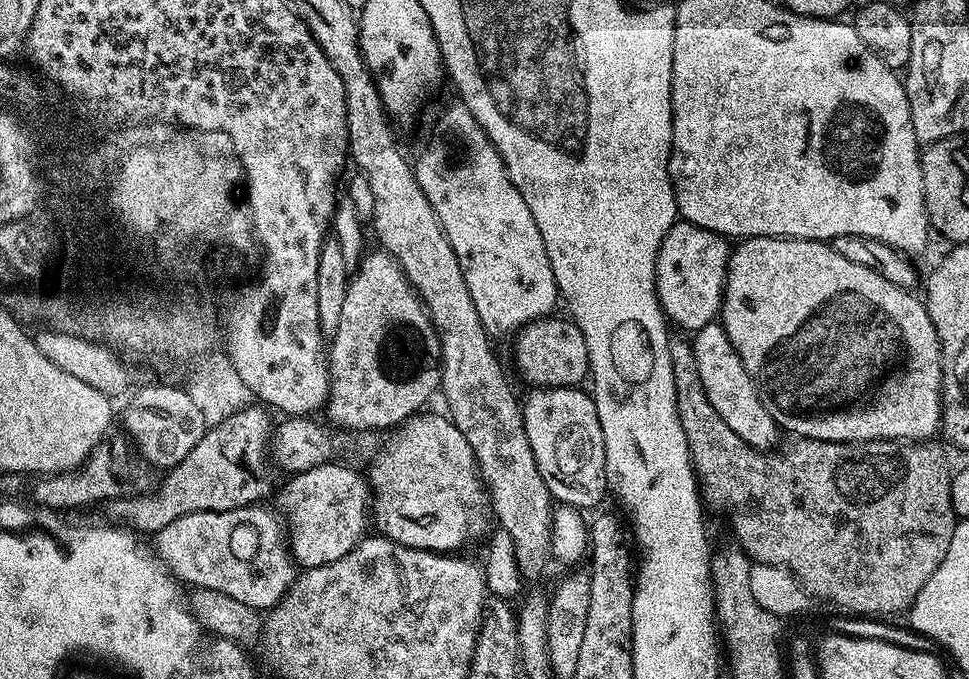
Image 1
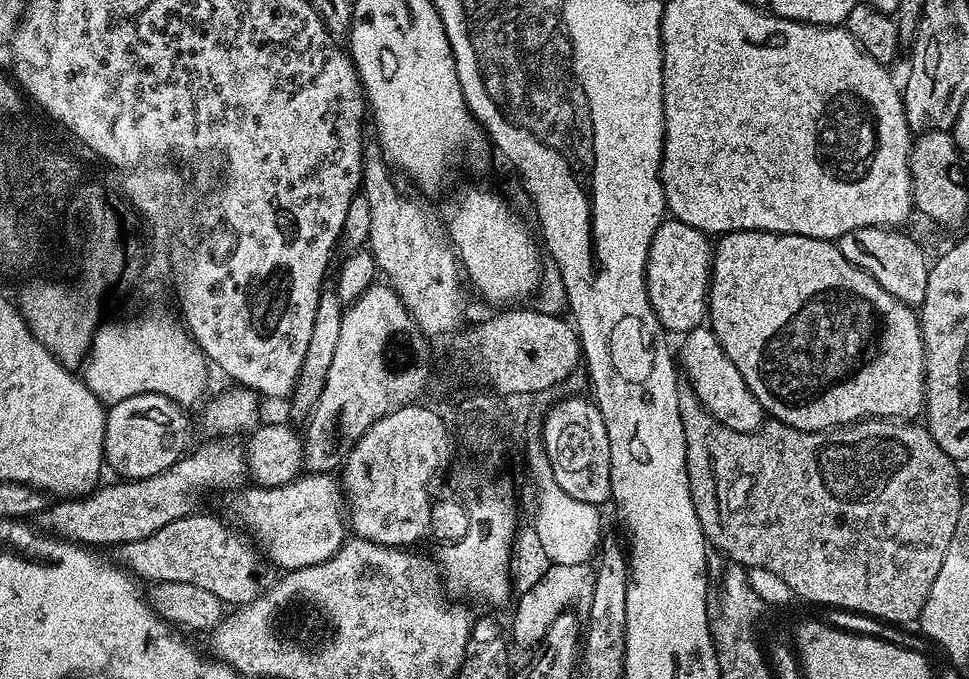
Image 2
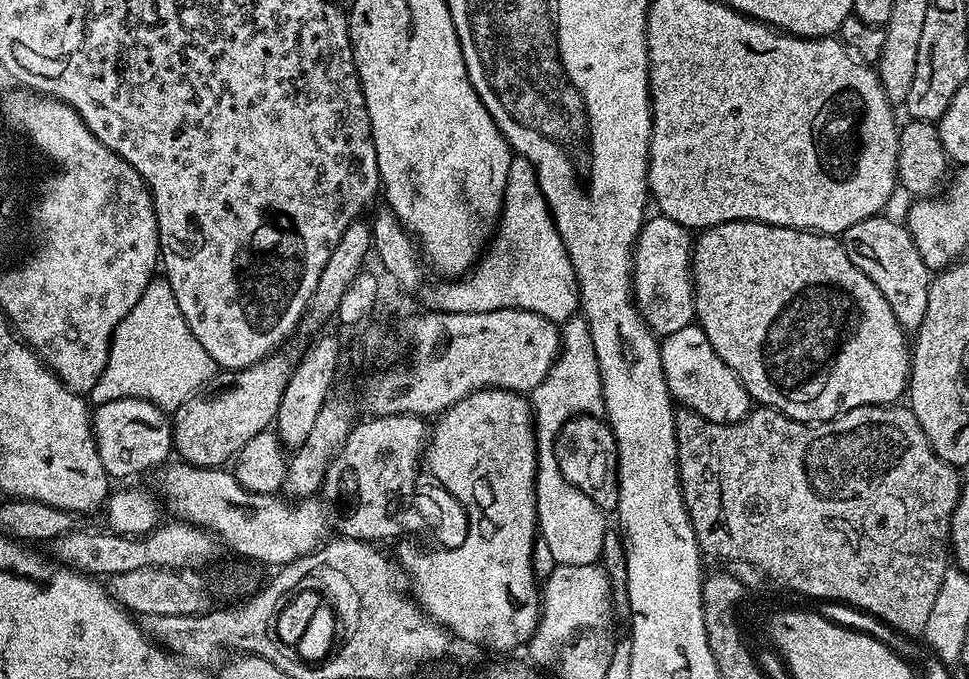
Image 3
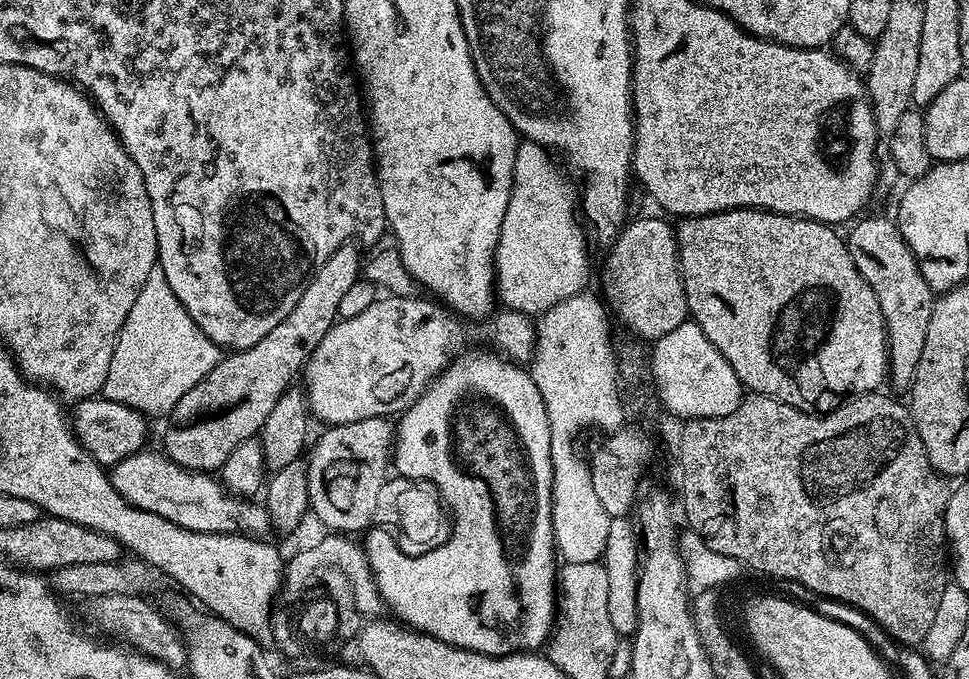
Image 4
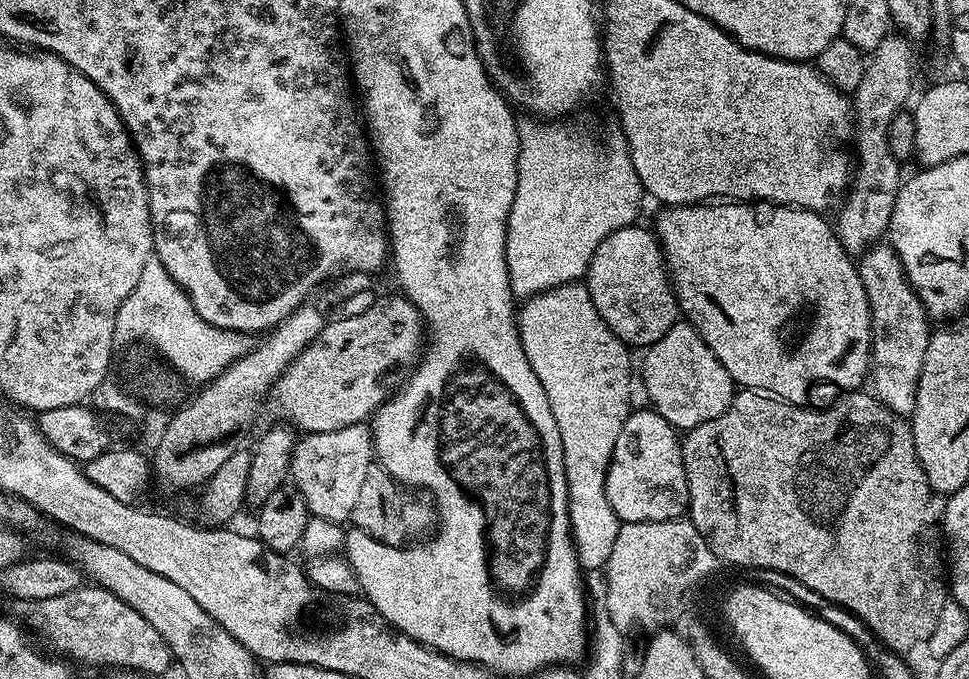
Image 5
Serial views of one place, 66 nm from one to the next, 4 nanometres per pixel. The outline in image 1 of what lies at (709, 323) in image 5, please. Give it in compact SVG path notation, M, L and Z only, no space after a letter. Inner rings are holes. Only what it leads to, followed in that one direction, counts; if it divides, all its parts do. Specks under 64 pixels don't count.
M744 238L739 241L740 244L731 249L728 257L728 278L724 282L724 300L720 303L719 323L724 325L726 334L730 338L730 342L734 346L734 350L738 350L738 358L744 360L746 366L746 374L752 376L754 386L758 390L758 394L762 398L762 406L768 408L770 418L774 418L774 422L785 433L793 432L791 435L796 438L806 440L839 440L842 444L854 444L866 440L899 440L901 442L928 442L933 439L932 435L937 435L938 425L940 423L940 415L944 413L944 362L938 351L938 341L936 338L936 327L934 322L928 320L928 309L922 303L916 294L906 294L905 289L896 288L894 282L889 280L881 280L878 273L871 270L865 270L860 264L849 264L845 256L837 256L831 247L826 246L822 240L785 240L783 238Z

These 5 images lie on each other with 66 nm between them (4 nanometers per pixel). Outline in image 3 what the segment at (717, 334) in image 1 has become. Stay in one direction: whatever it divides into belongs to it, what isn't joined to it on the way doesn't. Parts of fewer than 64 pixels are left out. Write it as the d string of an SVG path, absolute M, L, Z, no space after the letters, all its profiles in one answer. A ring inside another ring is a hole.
M693 322L682 330L660 340L662 370L666 378L668 392L677 405L694 410L715 424L739 424L748 415L754 401L744 388L734 370L718 358L710 338L706 338L704 329Z

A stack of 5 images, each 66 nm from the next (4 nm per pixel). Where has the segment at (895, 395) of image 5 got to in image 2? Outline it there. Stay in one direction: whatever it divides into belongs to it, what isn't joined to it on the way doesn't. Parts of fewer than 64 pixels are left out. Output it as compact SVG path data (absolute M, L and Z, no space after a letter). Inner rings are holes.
M878 226L846 230L846 234L840 236L838 247L840 254L848 259L849 264L853 264L861 272L870 273L872 280L878 282L878 286L886 290L897 302L905 306L919 306L924 301L930 260L924 257L923 250L904 230Z

